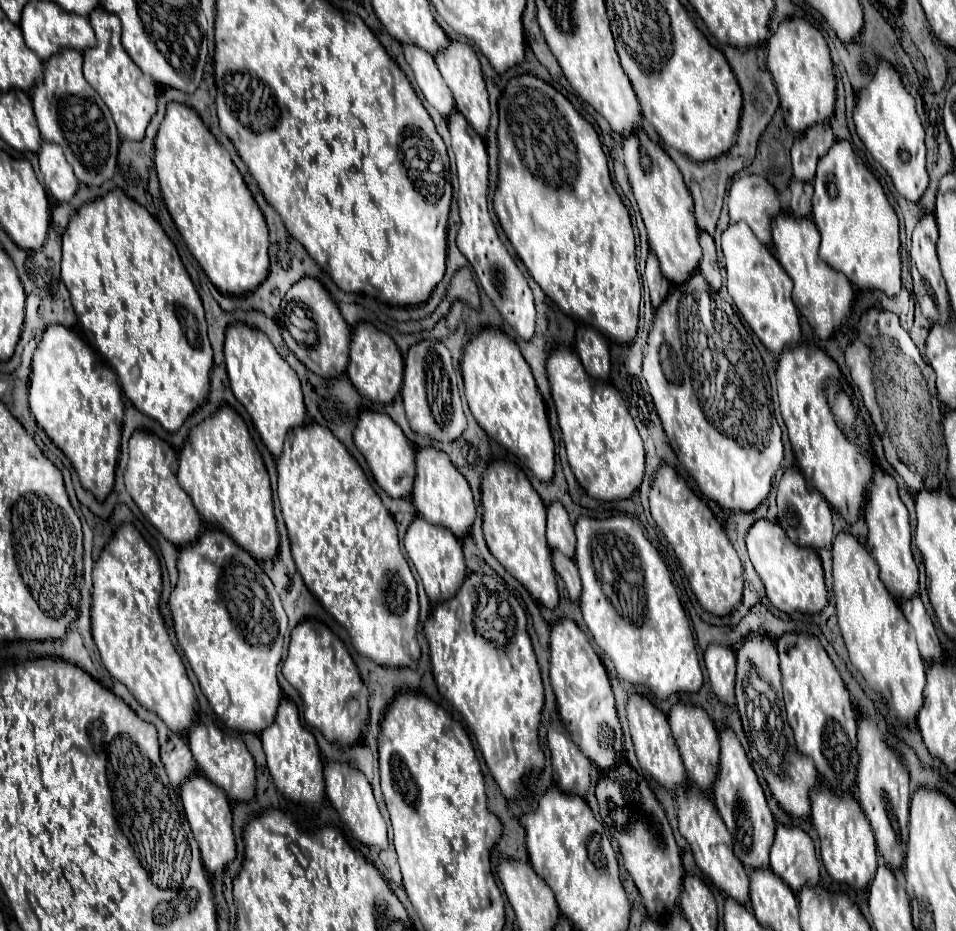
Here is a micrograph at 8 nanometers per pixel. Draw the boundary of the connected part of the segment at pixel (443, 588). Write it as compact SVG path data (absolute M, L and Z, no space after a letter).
M416 516L404 536L404 548L422 580L430 604L444 602L452 598L452 594L456 594L456 590L462 586L466 578L466 564L462 556L462 546L452 532L444 530L444 526L430 524L424 518Z

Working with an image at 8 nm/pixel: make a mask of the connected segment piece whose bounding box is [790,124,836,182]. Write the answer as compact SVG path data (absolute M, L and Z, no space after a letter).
M828 124L812 126L804 136L796 138L796 142L790 150L792 172L794 172L796 180L812 182L812 178L816 174L816 164L828 152L828 148L832 146L832 140L836 140L836 138Z

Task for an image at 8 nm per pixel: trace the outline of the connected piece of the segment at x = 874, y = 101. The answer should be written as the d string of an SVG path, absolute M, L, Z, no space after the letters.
M886 62L878 64L874 78L860 92L854 110L856 134L876 162L888 172L894 188L910 202L918 202L928 188L924 128L914 108L914 98L900 82L900 74Z

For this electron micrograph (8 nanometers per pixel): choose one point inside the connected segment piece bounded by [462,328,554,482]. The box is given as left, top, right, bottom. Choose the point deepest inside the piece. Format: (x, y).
(500, 389)

